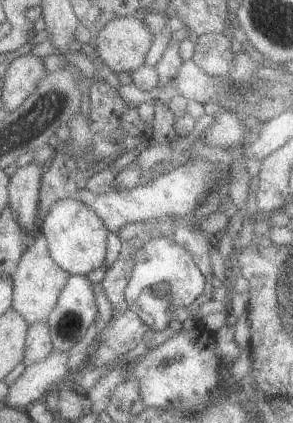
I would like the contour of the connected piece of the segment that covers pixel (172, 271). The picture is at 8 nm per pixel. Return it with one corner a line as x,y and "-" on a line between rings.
161,237
144,242
135,251
134,265
124,288
124,299
128,310
134,312
145,324
151,324
151,316
149,314
143,314
143,310
135,304
135,298
141,294
143,288
155,286
161,280
171,280
173,284
179,284
179,296
183,298
183,294
185,294
185,300
187,302
193,300
193,298
197,298
197,295
206,284
204,276
193,263
191,255
173,240

